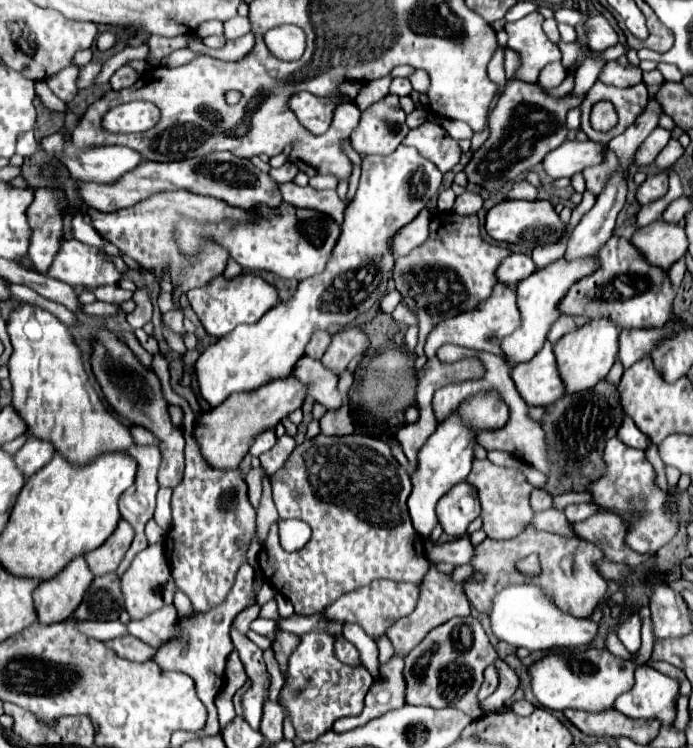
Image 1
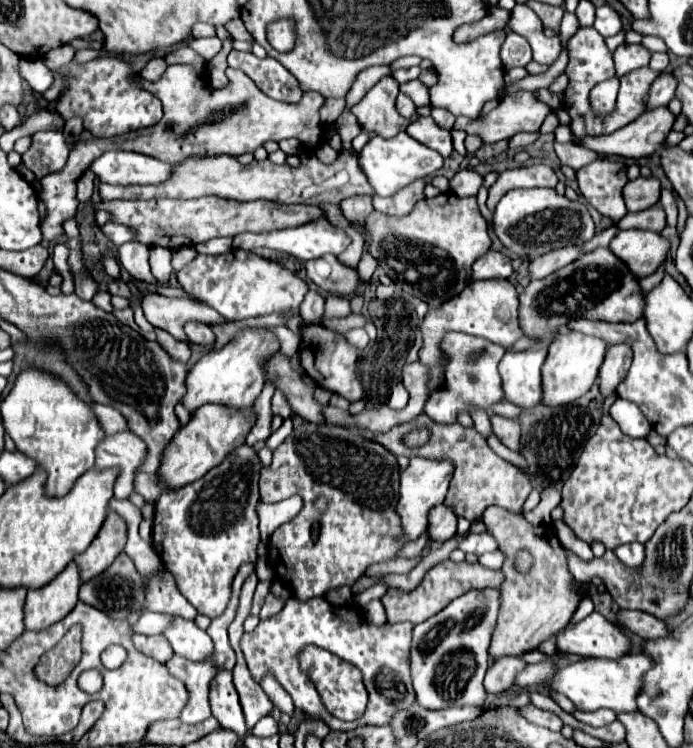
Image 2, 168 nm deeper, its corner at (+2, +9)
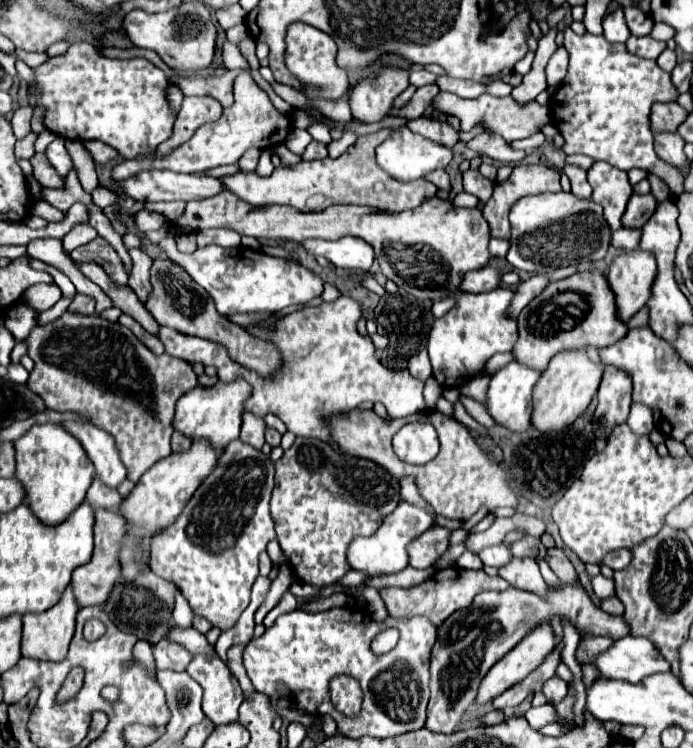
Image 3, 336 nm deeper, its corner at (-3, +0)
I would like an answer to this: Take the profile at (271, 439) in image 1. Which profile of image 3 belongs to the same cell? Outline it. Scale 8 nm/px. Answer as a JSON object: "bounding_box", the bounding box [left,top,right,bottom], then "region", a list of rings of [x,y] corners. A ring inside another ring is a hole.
{"bounding_box":[241,411,265,449],"region":[[[249,411],[243,413],[241,441],[247,445],[253,445],[255,449],[261,449],[265,445],[265,421],[263,421],[263,417],[257,417]]]}

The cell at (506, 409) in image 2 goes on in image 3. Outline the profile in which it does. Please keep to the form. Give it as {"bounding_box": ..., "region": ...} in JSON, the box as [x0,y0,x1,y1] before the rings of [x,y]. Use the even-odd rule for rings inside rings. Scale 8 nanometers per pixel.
{"bounding_box":[461,377,489,405],"region":[[[471,377],[461,389],[461,393],[473,401],[479,401],[483,405],[487,405],[485,397],[487,397],[487,387],[489,387],[489,377]]]}

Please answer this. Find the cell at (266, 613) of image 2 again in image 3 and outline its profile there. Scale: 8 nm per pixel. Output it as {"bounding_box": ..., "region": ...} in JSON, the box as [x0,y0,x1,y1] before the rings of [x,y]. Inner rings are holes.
{"bounding_box":[263,591,297,627],"region":[[[285,591],[285,593],[283,593],[283,597],[281,597],[281,601],[279,601],[279,603],[277,603],[269,613],[267,613],[267,617],[265,617],[263,625],[265,625],[265,627],[271,627],[279,615],[293,611],[295,607],[297,607],[297,599],[295,599],[295,595],[293,595],[291,591]]]}

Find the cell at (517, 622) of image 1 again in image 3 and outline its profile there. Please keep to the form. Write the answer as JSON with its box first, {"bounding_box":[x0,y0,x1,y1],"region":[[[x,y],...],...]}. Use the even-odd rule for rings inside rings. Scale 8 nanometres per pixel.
{"bounding_box":[593,635,669,683],"region":[[[627,635],[613,641],[613,645],[601,651],[593,665],[607,679],[625,679],[639,683],[643,677],[669,669],[669,663],[663,659],[659,649],[651,645],[645,637]]]}

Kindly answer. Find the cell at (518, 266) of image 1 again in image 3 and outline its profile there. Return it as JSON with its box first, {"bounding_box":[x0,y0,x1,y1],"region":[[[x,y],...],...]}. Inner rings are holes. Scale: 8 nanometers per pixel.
{"bounding_box":[463,267,501,293],"region":[[[483,267],[471,271],[463,277],[463,291],[467,293],[485,293],[501,285],[501,271],[495,267]]]}

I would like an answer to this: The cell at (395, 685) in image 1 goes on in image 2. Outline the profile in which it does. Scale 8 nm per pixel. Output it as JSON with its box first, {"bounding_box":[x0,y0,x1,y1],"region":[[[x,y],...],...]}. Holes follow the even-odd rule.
{"bounding_box":[240,598,416,731],"region":[[[288,598],[286,606],[272,618],[262,620],[256,630],[246,632],[240,640],[240,648],[244,652],[246,664],[250,668],[250,674],[256,682],[260,682],[264,676],[274,676],[280,686],[292,696],[294,706],[310,715],[316,715],[316,699],[321,699],[314,684],[302,672],[298,654],[304,646],[320,646],[332,654],[338,654],[342,660],[348,660],[356,664],[362,670],[362,678],[368,692],[368,703],[364,716],[353,722],[336,720],[330,714],[324,714],[325,723],[334,731],[349,731],[360,726],[384,726],[390,723],[390,716],[402,708],[410,708],[410,704],[416,702],[416,692],[412,688],[410,680],[410,640],[412,640],[412,628],[414,624],[384,624],[374,626],[370,624],[360,608],[350,606],[334,606],[326,602],[324,598],[318,600],[306,600],[302,604],[300,600]],[[378,684],[392,684],[394,698],[390,698],[384,688]]]}

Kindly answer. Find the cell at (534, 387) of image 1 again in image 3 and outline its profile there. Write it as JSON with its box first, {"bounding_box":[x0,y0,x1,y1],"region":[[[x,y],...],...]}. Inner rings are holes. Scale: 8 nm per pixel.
{"bounding_box":[487,363,541,431],"region":[[[509,363],[501,369],[497,369],[493,375],[491,375],[491,383],[489,383],[489,391],[487,391],[487,411],[491,413],[491,417],[511,429],[511,431],[523,431],[527,427],[531,427],[531,413],[533,413],[533,387],[535,383],[539,381],[541,377],[541,371],[537,369],[531,369],[527,365],[521,365],[521,363]]]}

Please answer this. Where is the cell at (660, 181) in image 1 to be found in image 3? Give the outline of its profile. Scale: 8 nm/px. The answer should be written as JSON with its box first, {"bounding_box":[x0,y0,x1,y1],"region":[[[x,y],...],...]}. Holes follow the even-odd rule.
{"bounding_box":[623,193,657,229],"region":[[[633,193],[627,203],[627,211],[623,215],[623,227],[641,229],[651,219],[655,209],[657,209],[657,201],[651,193],[647,193],[647,195]]]}

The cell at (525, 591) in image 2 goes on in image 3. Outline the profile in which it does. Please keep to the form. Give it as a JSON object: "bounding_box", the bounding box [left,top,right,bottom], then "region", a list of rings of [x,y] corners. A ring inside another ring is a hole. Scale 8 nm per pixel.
{"bounding_box":[475,623,555,705],"region":[[[539,623],[537,627],[533,627],[517,645],[515,649],[511,649],[507,655],[503,655],[491,669],[489,673],[485,675],[485,679],[481,681],[481,687],[479,687],[479,695],[475,699],[477,705],[483,705],[483,703],[489,703],[497,697],[497,693],[503,693],[505,689],[509,689],[511,685],[515,685],[515,681],[521,681],[523,677],[527,677],[527,673],[531,673],[533,669],[537,669],[545,657],[555,649],[555,631],[549,623]]]}

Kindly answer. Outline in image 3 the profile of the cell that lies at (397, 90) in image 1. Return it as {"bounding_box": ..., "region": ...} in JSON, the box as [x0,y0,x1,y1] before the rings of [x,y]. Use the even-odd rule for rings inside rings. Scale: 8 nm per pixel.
{"bounding_box":[409,71,437,87],"region":[[[413,71],[413,73],[409,73],[409,83],[415,85],[415,87],[423,87],[423,85],[435,83],[435,79],[437,79],[437,75],[427,73],[427,71]]]}

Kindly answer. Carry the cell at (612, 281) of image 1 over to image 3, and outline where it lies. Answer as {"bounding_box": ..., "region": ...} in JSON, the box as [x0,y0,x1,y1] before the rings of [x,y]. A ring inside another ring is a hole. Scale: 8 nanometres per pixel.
{"bounding_box":[513,269,629,369],"region":[[[599,269],[581,271],[571,277],[553,281],[543,289],[517,317],[519,341],[513,355],[519,363],[531,365],[533,369],[547,369],[553,355],[565,349],[585,349],[587,345],[603,347],[623,339],[629,331],[627,323],[621,321],[615,305],[615,293],[607,281],[607,275]]]}

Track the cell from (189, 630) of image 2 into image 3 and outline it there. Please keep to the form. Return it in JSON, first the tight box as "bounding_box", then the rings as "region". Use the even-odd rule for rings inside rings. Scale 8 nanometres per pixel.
{"bounding_box":[187,655,243,725],"region":[[[193,655],[187,673],[203,687],[203,713],[215,725],[229,725],[239,719],[243,691],[229,667],[215,655]]]}

